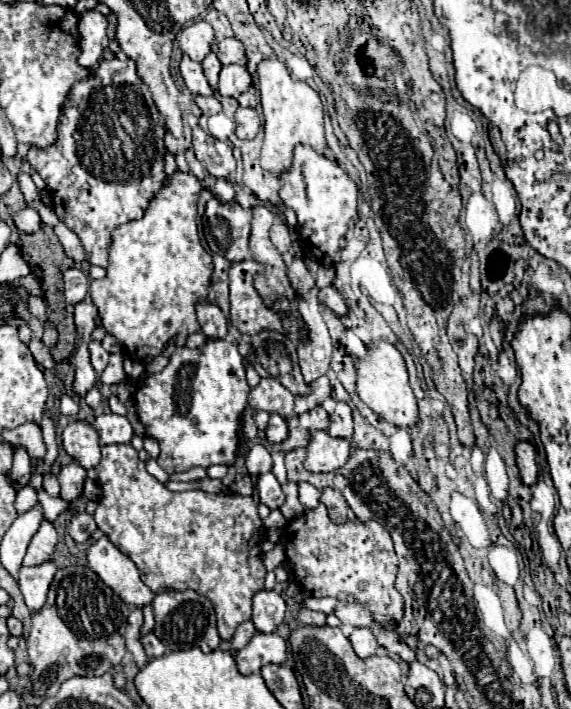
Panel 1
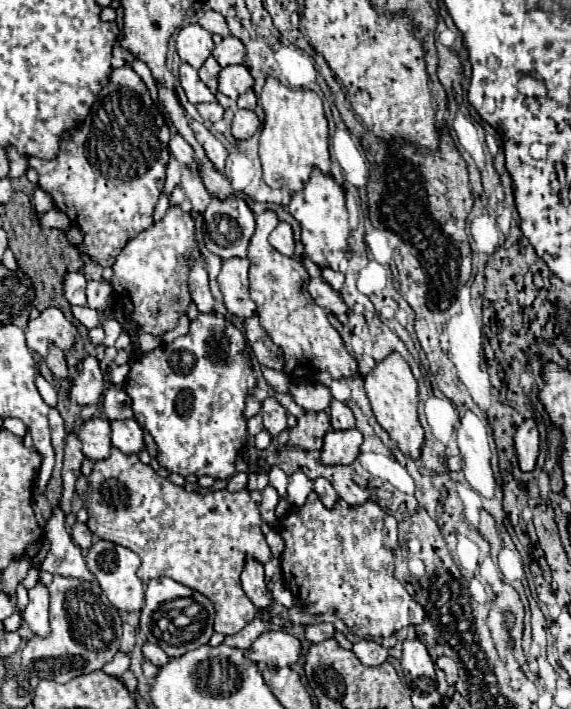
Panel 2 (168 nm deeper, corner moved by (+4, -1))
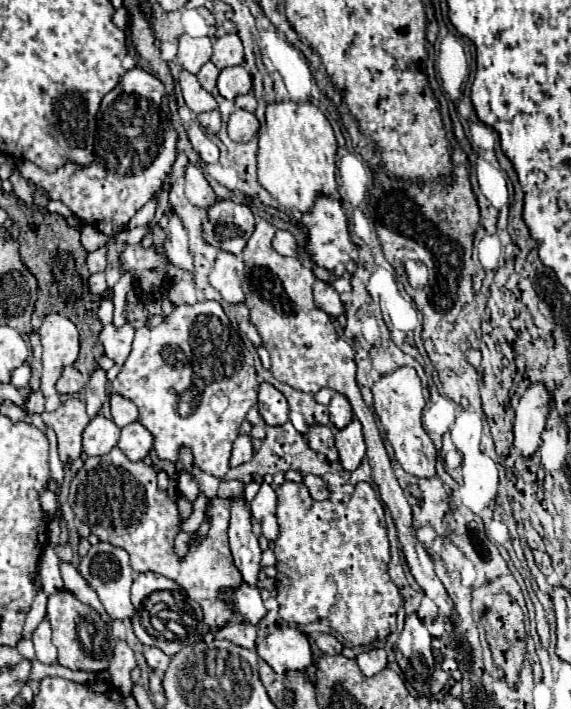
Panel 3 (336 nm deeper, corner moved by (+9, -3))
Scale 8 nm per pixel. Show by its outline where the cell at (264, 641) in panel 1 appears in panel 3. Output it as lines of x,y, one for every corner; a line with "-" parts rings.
291,627
273,631
255,647
257,655
275,671
303,671
313,663
313,653
307,637

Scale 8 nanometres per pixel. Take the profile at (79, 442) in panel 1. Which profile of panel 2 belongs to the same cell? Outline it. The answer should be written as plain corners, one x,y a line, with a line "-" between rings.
94,417
80,427
78,435
82,439
82,451
90,461
106,459
110,455
110,431
110,421
102,417

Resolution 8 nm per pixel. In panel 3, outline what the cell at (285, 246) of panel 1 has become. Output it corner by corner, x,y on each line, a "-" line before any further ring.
277,231
275,233
275,239
273,239
273,249
279,253
279,255
285,255
285,257
293,257
297,255
297,243
295,243
295,237
289,233
289,231

